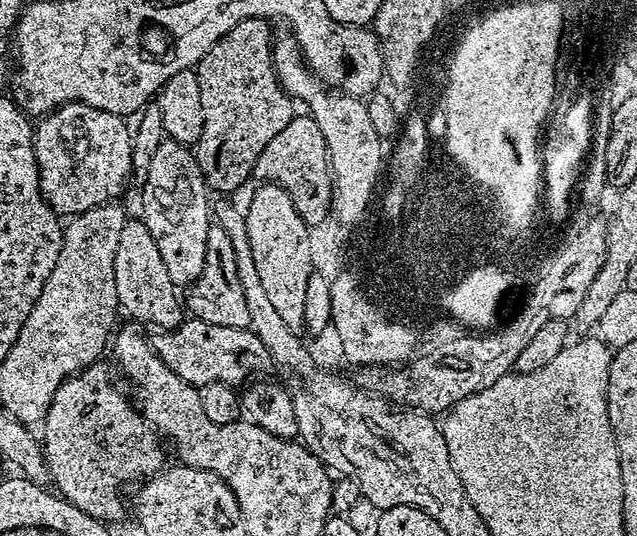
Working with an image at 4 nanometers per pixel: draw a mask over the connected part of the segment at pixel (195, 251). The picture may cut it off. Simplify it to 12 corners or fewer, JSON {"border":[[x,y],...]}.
{"border":[[161,141],[140,220],[178,287],[203,271],[210,194],[196,152]]}

